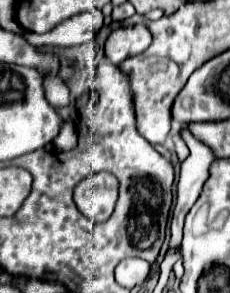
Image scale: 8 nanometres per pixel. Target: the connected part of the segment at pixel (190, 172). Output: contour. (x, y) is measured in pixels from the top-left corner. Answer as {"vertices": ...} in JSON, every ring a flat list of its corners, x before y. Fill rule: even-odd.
{"vertices":[[182,131,182,139,186,141,190,155,180,167,180,181,176,189,176,207,172,211,172,221,170,221,170,243,168,247,178,249,182,243,182,225,184,217,190,211,190,207,196,203,204,181,208,179,208,167,214,161,212,151,200,141,192,137,190,131]]}

